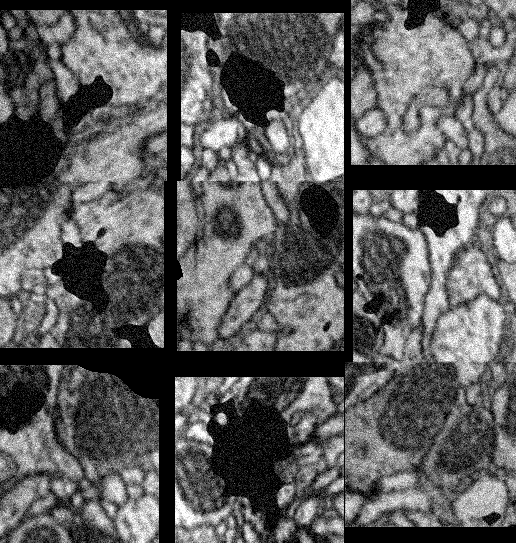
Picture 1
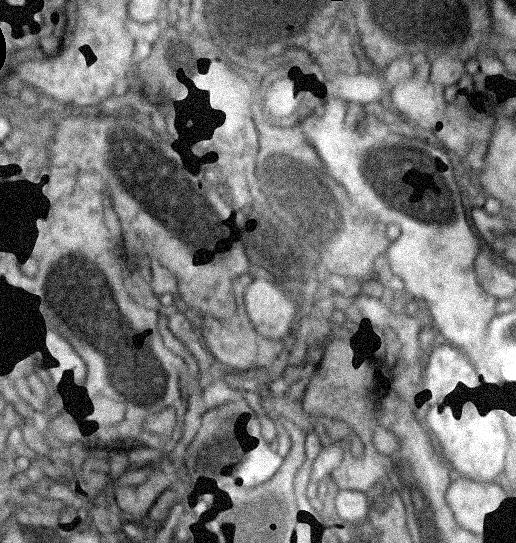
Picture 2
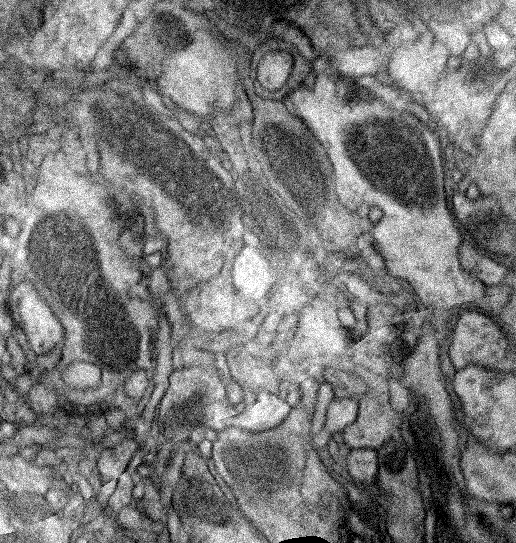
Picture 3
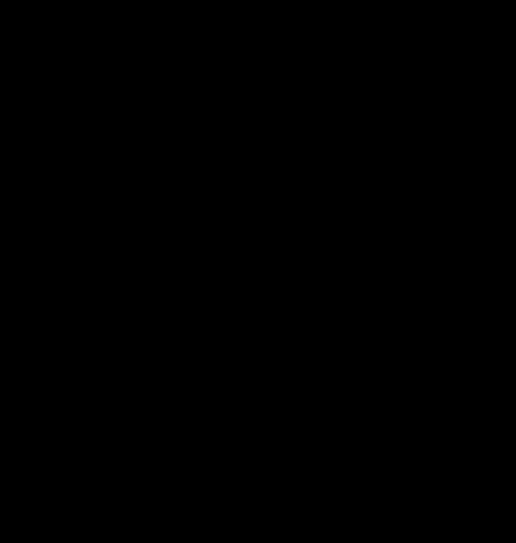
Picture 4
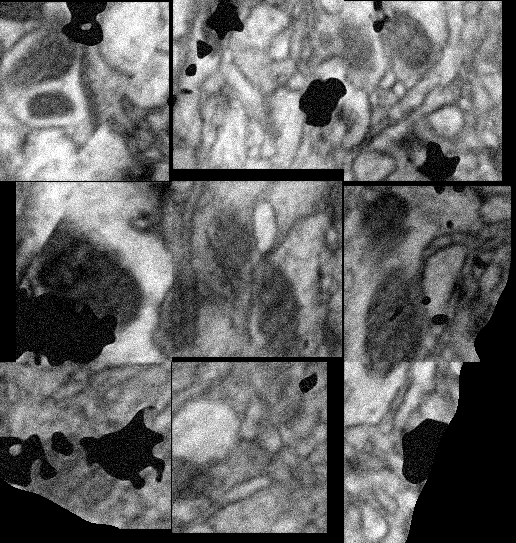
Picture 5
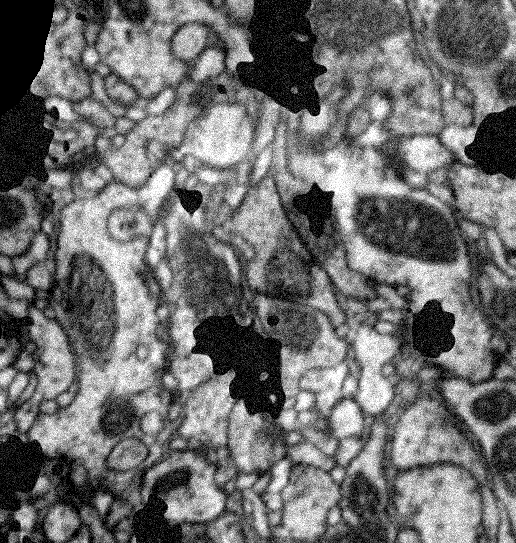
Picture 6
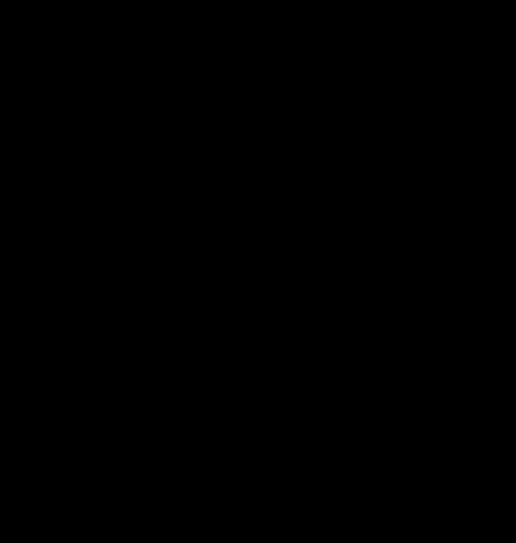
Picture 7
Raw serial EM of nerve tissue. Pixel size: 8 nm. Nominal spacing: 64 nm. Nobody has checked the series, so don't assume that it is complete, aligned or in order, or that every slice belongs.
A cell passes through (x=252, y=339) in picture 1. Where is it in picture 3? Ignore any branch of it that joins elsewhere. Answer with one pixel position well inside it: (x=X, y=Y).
(x=491, y=273)

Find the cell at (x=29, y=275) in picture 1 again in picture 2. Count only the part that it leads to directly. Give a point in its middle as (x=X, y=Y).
(x=163, y=281)

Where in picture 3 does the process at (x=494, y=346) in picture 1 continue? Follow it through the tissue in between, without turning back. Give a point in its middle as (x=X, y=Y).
(x=495, y=403)

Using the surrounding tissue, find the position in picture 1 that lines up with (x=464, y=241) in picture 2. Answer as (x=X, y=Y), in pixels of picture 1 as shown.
(x=283, y=303)

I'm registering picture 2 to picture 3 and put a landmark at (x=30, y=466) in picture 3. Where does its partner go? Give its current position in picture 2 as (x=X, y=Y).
(x=41, y=500)

